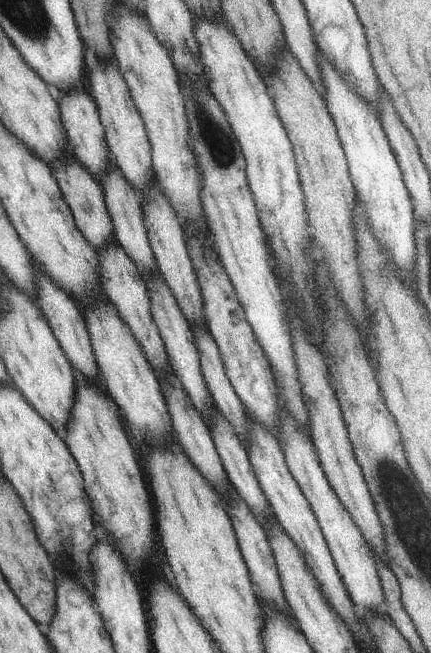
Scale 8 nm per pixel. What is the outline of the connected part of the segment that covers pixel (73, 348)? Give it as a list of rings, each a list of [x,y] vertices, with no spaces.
[[[37,266],[36,286],[38,286],[37,304],[43,316],[47,319],[54,337],[58,340],[62,351],[73,366],[73,376],[78,380],[78,385],[101,385],[100,374],[95,364],[90,338],[87,332],[84,312],[81,306],[69,295],[66,290],[56,286],[56,282],[46,276]]]

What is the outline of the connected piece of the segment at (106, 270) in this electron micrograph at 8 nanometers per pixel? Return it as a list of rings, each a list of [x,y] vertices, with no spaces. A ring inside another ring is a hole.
[[[116,241],[115,244],[110,244],[110,246],[99,250],[98,256],[100,256],[100,275],[102,276],[100,285],[103,295],[117,309],[122,321],[129,326],[135,335],[136,341],[141,346],[158,378],[172,375],[162,338],[152,319],[148,288],[143,276],[136,270],[134,262],[128,258],[128,254],[116,244]]]

